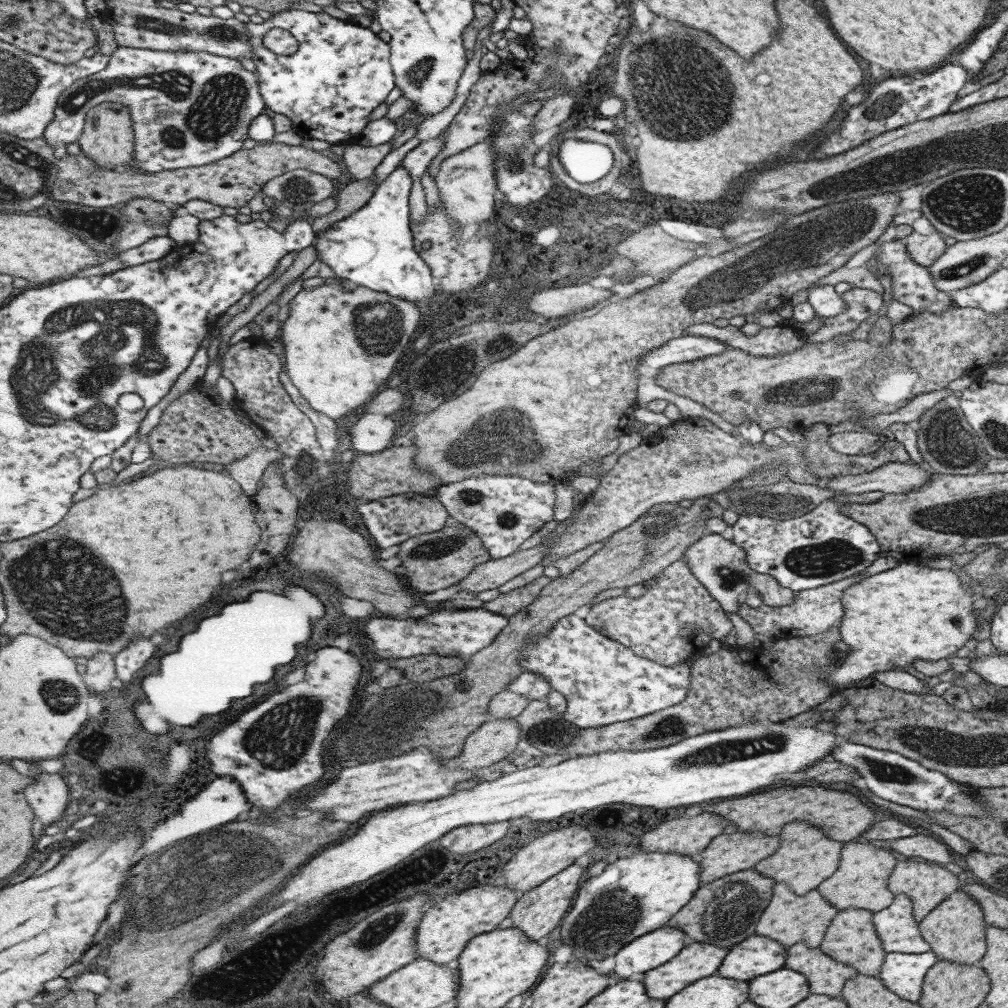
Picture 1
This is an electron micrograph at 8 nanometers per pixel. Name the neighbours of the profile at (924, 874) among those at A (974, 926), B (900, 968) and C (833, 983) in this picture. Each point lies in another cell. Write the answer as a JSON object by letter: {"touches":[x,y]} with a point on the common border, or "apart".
{"A":{"touches":[937,904]},"B":"apart","C":"apart"}

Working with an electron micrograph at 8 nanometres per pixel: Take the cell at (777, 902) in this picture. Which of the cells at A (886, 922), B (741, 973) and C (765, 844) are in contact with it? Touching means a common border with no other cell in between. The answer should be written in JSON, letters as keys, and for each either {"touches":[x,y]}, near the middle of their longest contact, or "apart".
{"A":"apart","B":{"touches":[771,938]},"C":"apart"}

